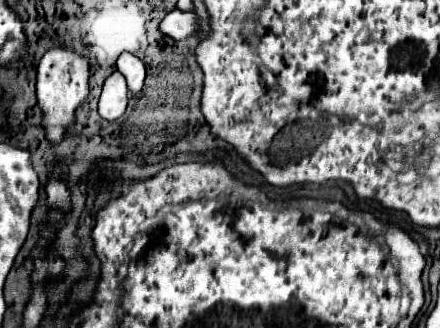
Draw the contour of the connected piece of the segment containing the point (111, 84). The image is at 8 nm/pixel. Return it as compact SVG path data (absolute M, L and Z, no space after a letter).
M119 71L109 75L105 79L105 85L103 85L103 91L99 97L99 115L107 121L119 119L127 109L127 101L129 101L127 93L129 93L129 89L125 83L125 77Z

